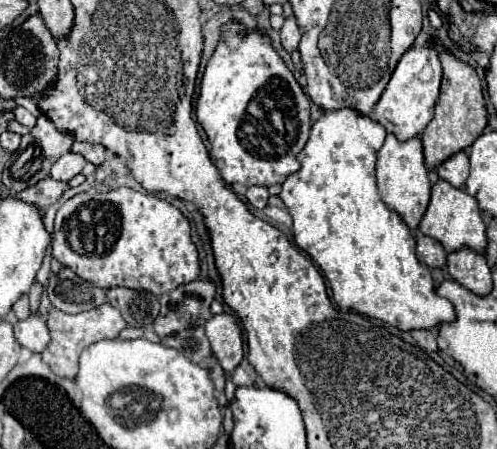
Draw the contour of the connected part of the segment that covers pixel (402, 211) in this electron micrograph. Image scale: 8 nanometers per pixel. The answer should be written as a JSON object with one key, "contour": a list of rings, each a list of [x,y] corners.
{"contour":[[[387,135],[383,147],[377,153],[376,182],[383,203],[391,211],[399,213],[399,217],[405,221],[405,225],[409,229],[417,229],[417,225],[423,219],[425,209],[429,205],[429,193],[431,193],[427,167],[423,161],[421,139],[413,137],[405,143],[399,143],[393,135]]]}

